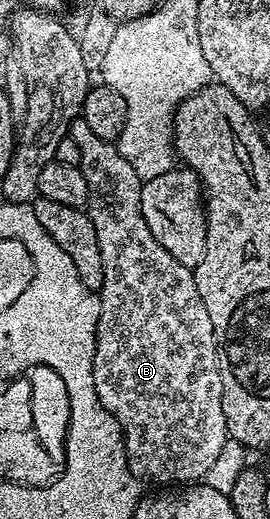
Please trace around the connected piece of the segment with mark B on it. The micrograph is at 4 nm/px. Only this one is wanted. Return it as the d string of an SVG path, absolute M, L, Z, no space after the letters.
M77 120L70 126L68 134L80 147L81 171L84 179L88 179L88 199L84 206L92 219L92 227L96 227L96 239L100 239L100 259L104 259L104 283L100 290L102 298L102 310L96 327L96 351L94 352L94 366L92 367L92 379L96 387L96 395L100 403L114 416L116 423L122 428L122 442L126 444L126 458L132 475L143 483L151 481L154 487L178 487L183 483L198 483L206 478L208 469L223 450L228 438L226 432L226 420L224 419L224 407L222 406L222 380L218 370L218 344L212 331L212 319L208 319L208 311L204 307L204 299L200 299L200 291L196 291L196 279L193 268L168 255L164 247L148 231L148 223L144 223L144 215L140 207L140 195L144 182L132 171L132 163L120 155L117 144L112 141L102 141L88 127L84 120Z

